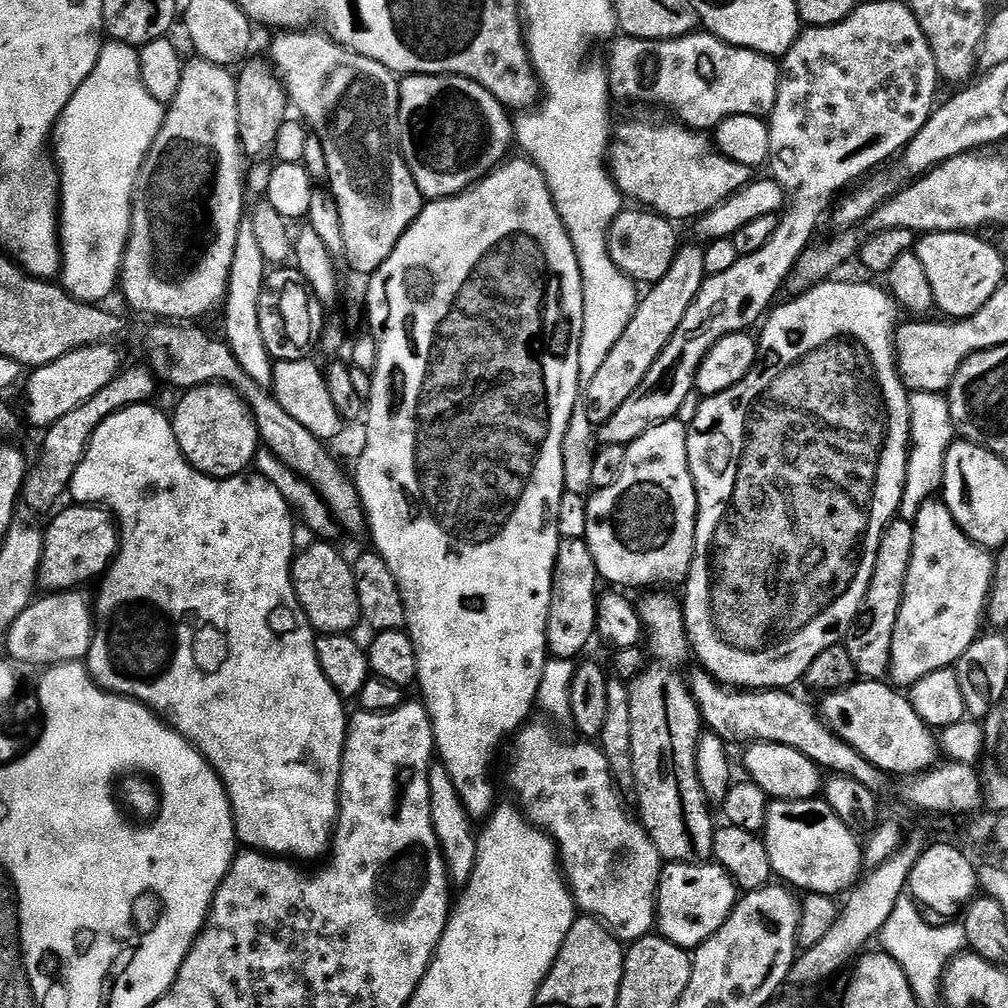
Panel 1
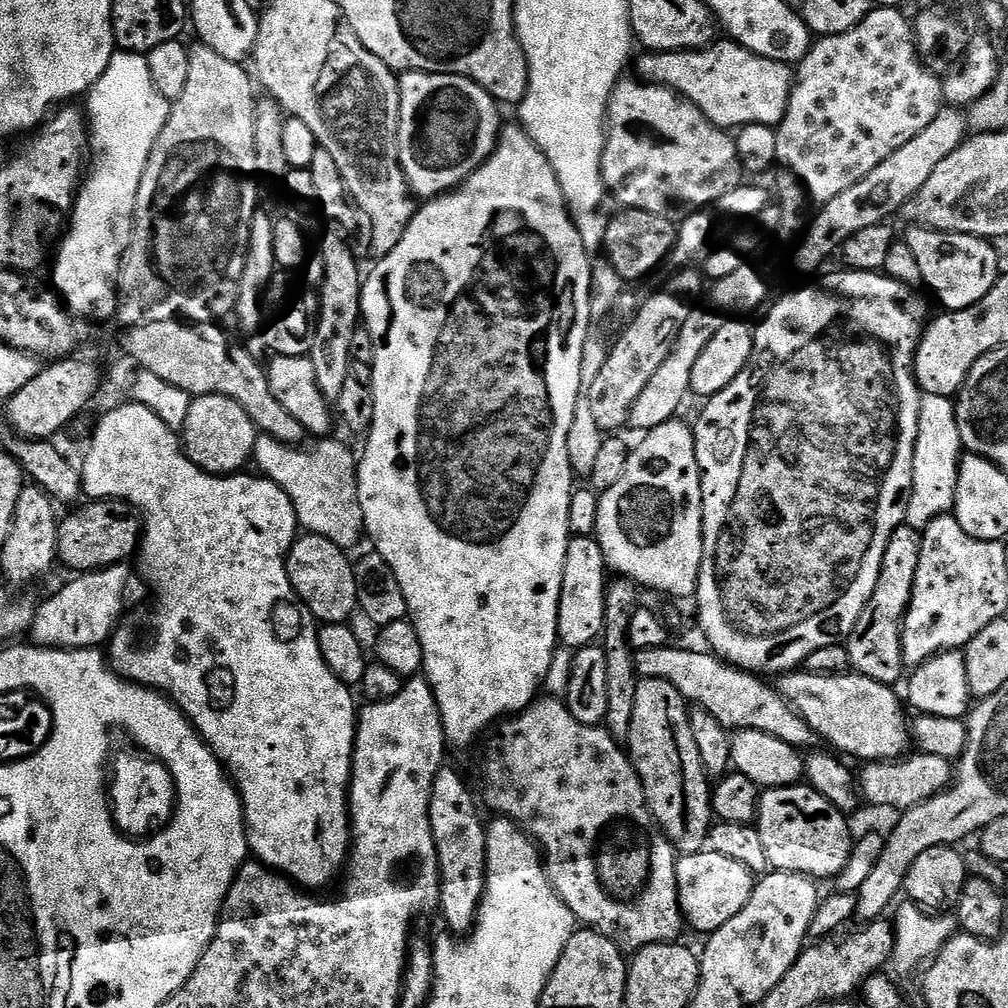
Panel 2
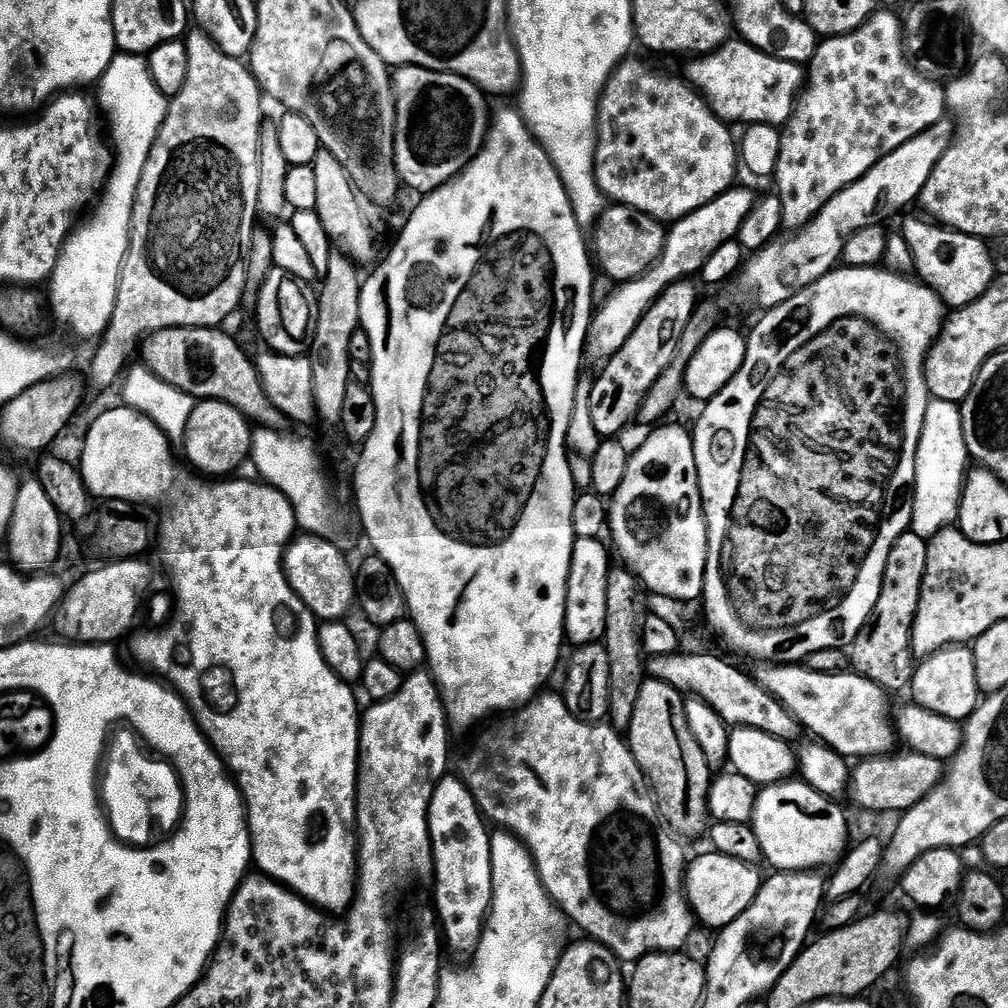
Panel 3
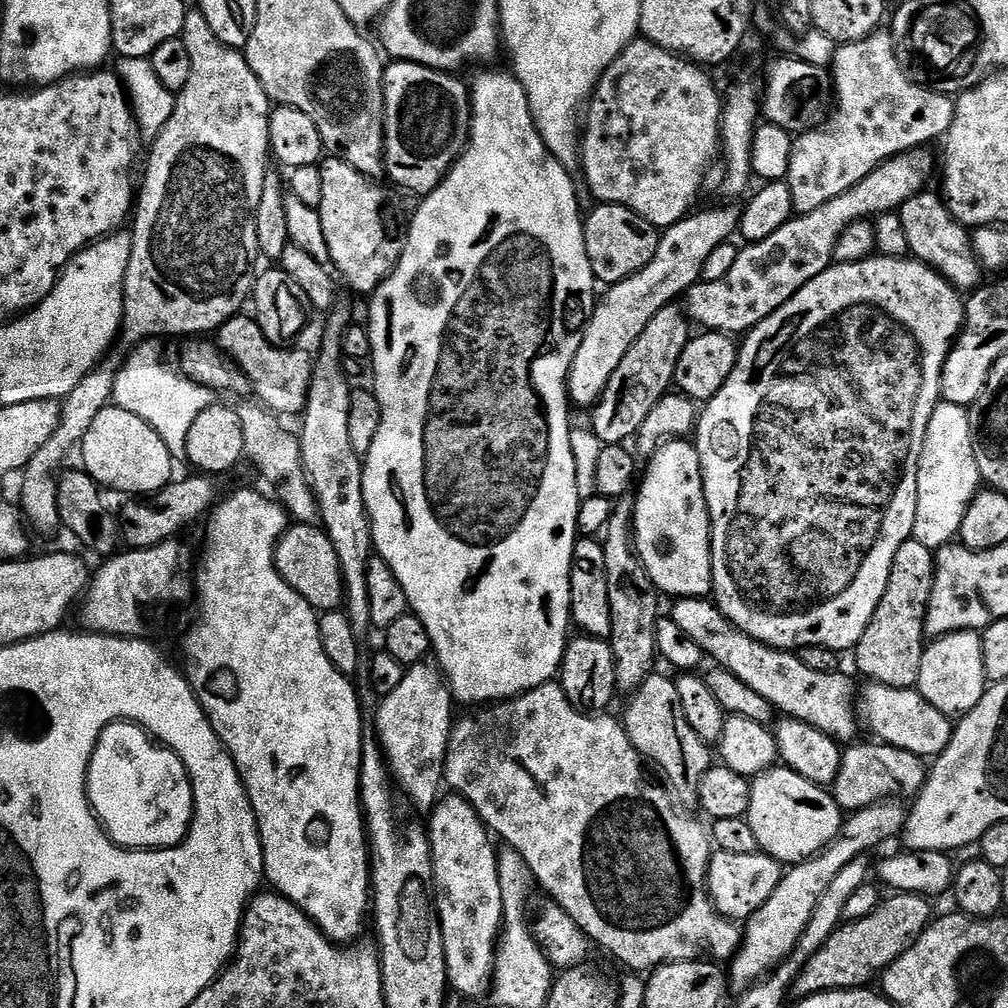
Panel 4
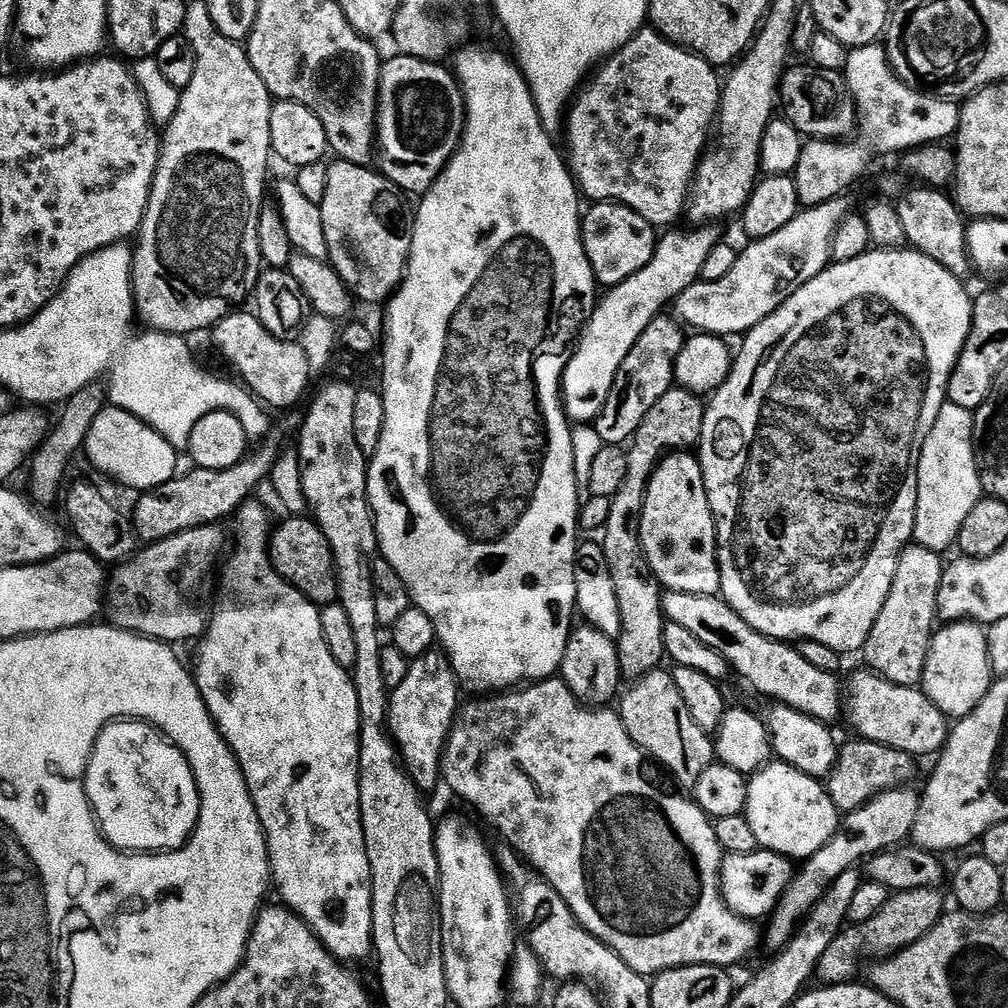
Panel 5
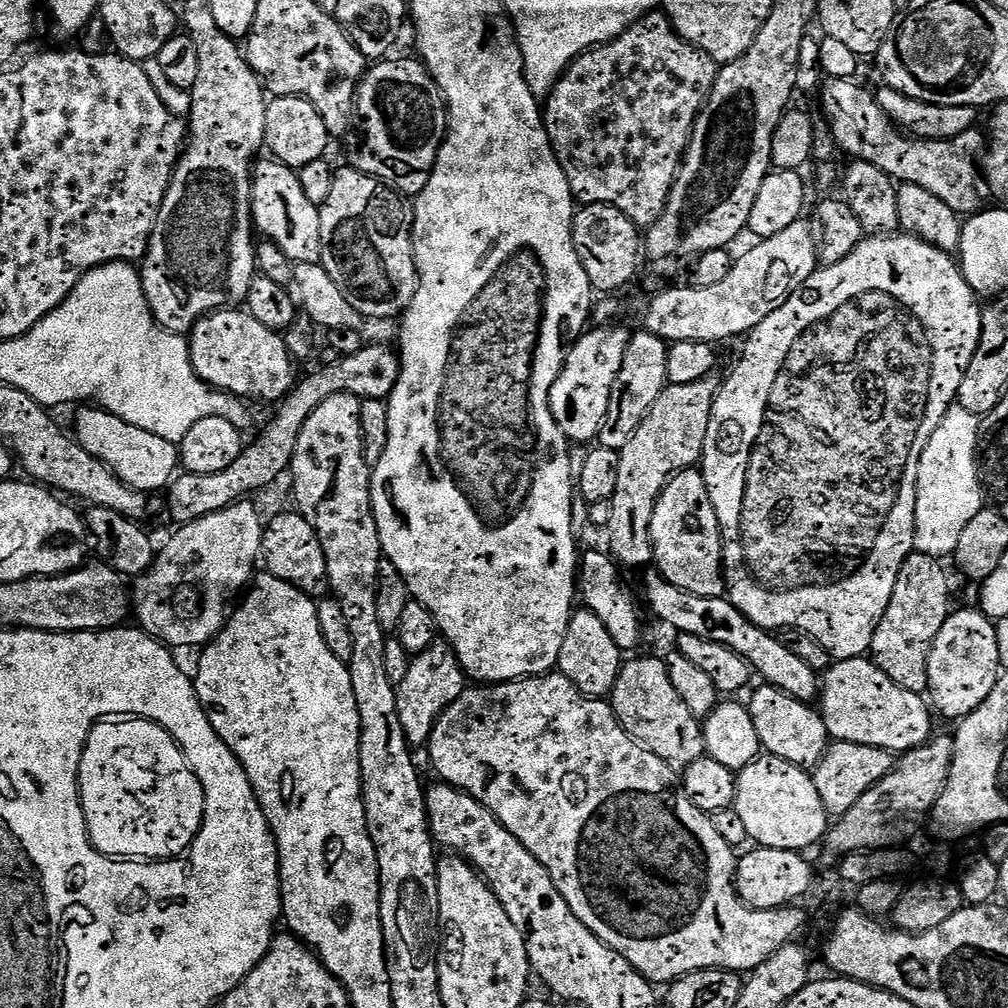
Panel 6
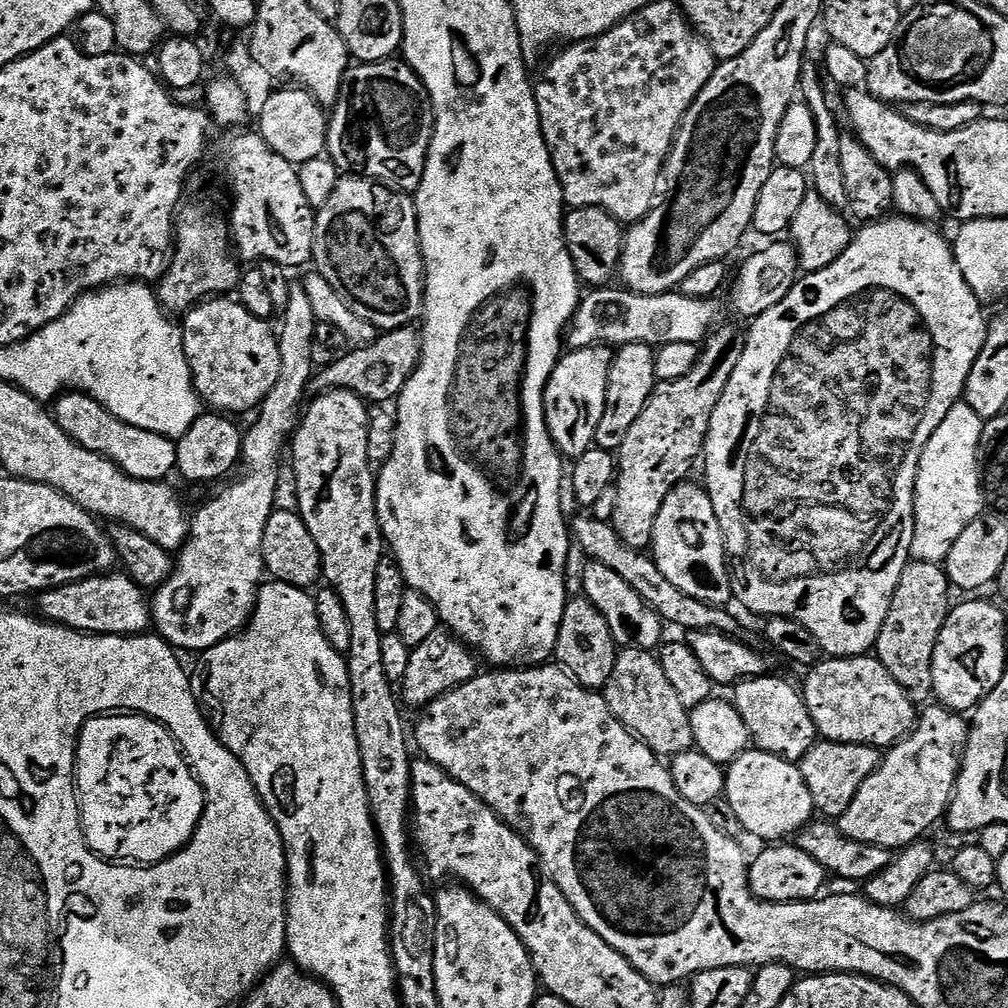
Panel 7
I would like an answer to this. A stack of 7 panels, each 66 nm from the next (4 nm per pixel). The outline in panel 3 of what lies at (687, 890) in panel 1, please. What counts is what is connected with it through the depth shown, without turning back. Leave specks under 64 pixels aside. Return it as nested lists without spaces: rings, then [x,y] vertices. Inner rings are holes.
[[[708,850],[705,856],[697,860],[695,857],[686,869],[688,900],[695,919],[715,930],[723,930],[727,924],[734,922],[734,918],[741,916],[760,893],[760,870],[755,864],[738,862],[738,858],[730,858],[715,850]]]

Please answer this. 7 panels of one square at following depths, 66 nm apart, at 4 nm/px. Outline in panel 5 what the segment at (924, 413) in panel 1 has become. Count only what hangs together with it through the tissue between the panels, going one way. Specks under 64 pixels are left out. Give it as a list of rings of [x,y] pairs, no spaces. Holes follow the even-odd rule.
[[[944,403],[934,418],[934,427],[926,434],[918,462],[918,506],[915,543],[941,554],[960,539],[960,527],[970,510],[982,499],[976,465],[976,446],[972,442],[974,416],[969,409]]]

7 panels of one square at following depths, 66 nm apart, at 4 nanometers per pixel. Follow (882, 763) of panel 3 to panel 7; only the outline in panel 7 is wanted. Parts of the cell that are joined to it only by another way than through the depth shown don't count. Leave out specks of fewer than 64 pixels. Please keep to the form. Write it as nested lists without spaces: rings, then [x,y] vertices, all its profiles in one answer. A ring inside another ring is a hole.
[[[832,740],[817,742],[798,764],[810,790],[813,809],[824,818],[838,818],[846,814],[850,802],[854,802],[854,794],[858,794],[862,782],[876,772],[881,759],[881,749],[870,744],[836,744]]]

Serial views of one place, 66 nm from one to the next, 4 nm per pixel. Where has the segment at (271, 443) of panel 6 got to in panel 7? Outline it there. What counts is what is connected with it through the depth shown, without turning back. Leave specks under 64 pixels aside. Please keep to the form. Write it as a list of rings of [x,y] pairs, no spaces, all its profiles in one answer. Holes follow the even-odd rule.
[[[415,327],[396,328],[392,332],[377,335],[373,344],[356,346],[337,355],[333,364],[326,365],[321,372],[319,369],[313,375],[312,381],[308,383],[309,393],[323,394],[343,390],[353,392],[361,400],[376,406],[395,401],[415,372],[416,363],[420,361],[420,337],[421,333]]]

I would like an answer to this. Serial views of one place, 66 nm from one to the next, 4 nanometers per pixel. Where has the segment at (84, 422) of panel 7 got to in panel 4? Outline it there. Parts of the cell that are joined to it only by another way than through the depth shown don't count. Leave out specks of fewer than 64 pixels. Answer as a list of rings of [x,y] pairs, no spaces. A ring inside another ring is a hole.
[[[115,406],[104,408],[102,414],[98,414],[98,418],[94,418],[94,426],[90,426],[90,430],[84,439],[83,451],[83,471],[94,477],[96,483],[104,490],[113,488],[116,492],[148,492],[144,494],[156,494],[152,492],[158,491],[159,488],[160,491],[167,489],[173,479],[172,467],[174,467],[174,461],[166,442],[162,442],[159,434],[149,424],[142,422],[142,418],[138,418],[134,414]]]

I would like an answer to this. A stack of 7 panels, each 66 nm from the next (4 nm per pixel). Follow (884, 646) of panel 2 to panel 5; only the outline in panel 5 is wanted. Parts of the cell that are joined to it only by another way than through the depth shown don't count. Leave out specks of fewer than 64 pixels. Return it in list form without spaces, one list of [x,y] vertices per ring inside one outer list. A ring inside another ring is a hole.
[[[918,543],[905,548],[898,558],[898,570],[894,570],[894,582],[886,602],[882,602],[878,622],[874,622],[874,630],[870,630],[870,638],[864,643],[862,657],[868,663],[865,665],[891,684],[915,688],[923,681],[928,648],[938,624],[938,590],[946,567],[945,561],[940,560],[941,553]]]

